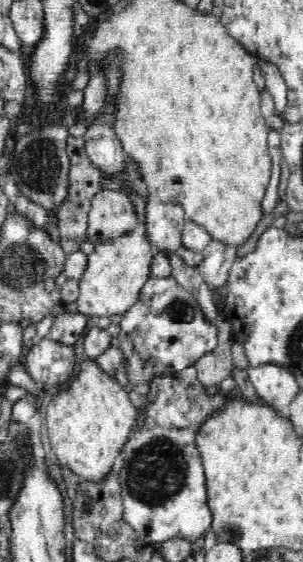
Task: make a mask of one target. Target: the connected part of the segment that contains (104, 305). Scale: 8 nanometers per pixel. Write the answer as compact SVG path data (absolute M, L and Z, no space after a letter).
M131 231L119 237L105 238L87 255L87 266L79 281L79 313L91 316L124 315L139 298L140 290L150 277L155 252L142 231Z

